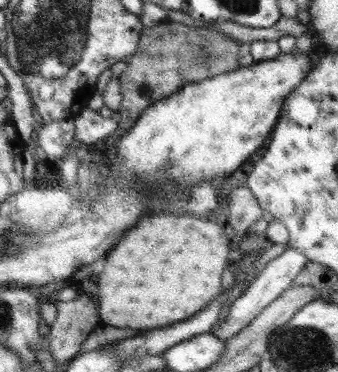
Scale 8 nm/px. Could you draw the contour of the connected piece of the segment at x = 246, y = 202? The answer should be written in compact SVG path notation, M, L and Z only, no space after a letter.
M249 187L235 188L230 193L230 199L230 214L226 223L232 228L236 238L242 238L248 228L261 218L263 210Z

